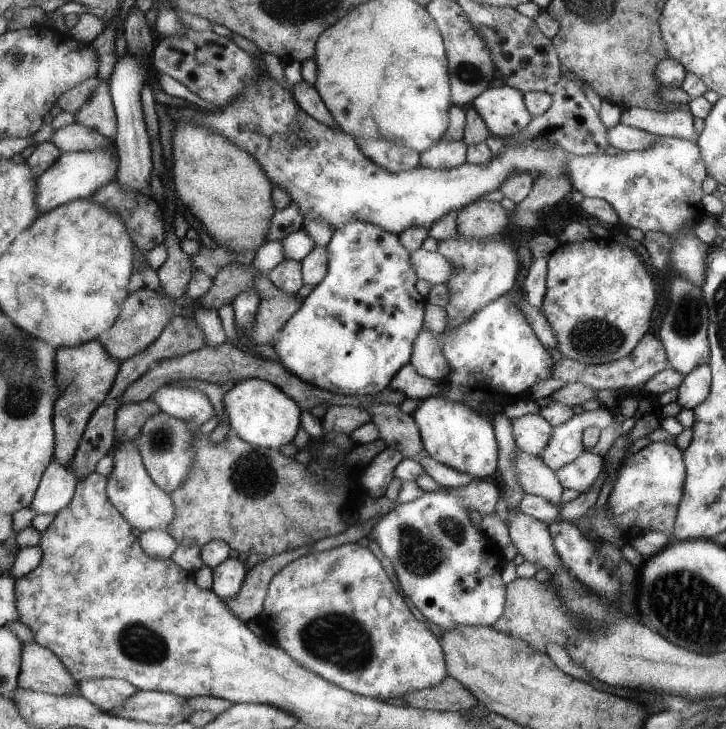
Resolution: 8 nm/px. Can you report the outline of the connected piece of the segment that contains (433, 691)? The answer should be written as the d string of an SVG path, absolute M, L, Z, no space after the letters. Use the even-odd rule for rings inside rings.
M449 674L430 689L407 693L400 698L407 701L407 706L434 711L469 710L479 704L471 692Z

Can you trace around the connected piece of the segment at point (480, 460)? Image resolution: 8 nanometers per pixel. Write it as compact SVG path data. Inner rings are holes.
M429 395L417 399L410 415L420 432L426 454L433 460L468 474L475 480L487 478L487 475L495 472L498 448L490 418L486 414L479 414L463 403L441 395Z

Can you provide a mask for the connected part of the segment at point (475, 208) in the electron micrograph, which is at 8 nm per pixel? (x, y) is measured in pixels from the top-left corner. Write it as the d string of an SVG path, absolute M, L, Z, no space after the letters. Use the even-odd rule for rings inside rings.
M475 199L457 211L455 224L465 237L486 239L507 226L507 212L499 202Z

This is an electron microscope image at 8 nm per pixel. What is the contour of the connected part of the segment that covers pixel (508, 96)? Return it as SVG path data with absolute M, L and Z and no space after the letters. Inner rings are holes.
M505 84L484 90L471 104L490 134L501 137L514 135L533 118L525 105L523 92Z

